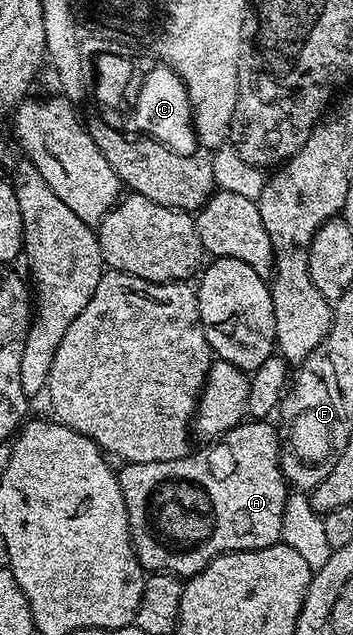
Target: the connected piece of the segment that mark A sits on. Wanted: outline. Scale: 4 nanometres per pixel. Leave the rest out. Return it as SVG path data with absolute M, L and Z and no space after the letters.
M245 420L235 429L228 430L220 440L209 444L206 450L194 449L184 458L176 458L170 462L131 462L122 465L122 470L116 471L117 483L123 492L123 504L127 508L129 535L133 538L133 551L137 553L142 570L176 574L182 579L188 580L203 568L207 568L207 564L221 554L231 554L234 550L262 550L268 546L276 546L281 542L281 525L283 524L283 508L287 497L287 483L285 474L281 470L279 430L276 425L272 426L271 423L272 421L269 420Z

